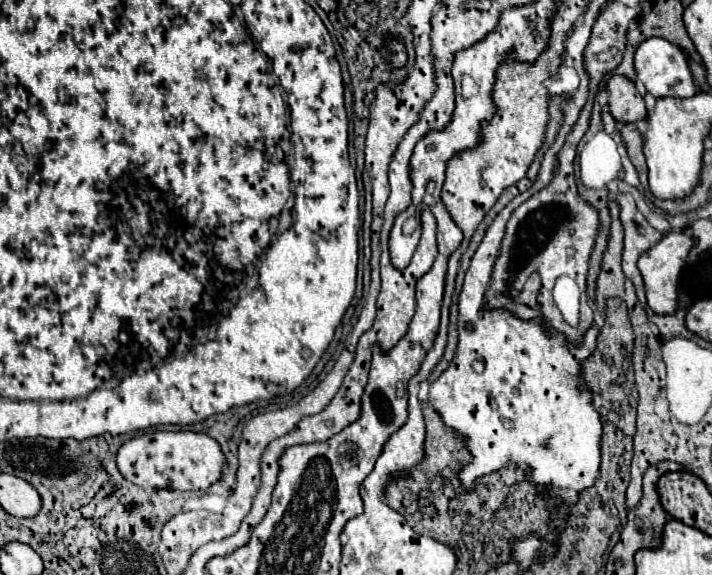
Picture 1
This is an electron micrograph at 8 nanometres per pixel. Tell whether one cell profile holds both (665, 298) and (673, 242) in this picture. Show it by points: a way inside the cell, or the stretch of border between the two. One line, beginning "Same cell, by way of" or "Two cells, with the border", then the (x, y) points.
Same cell, by way of (660, 298), (662, 272)

